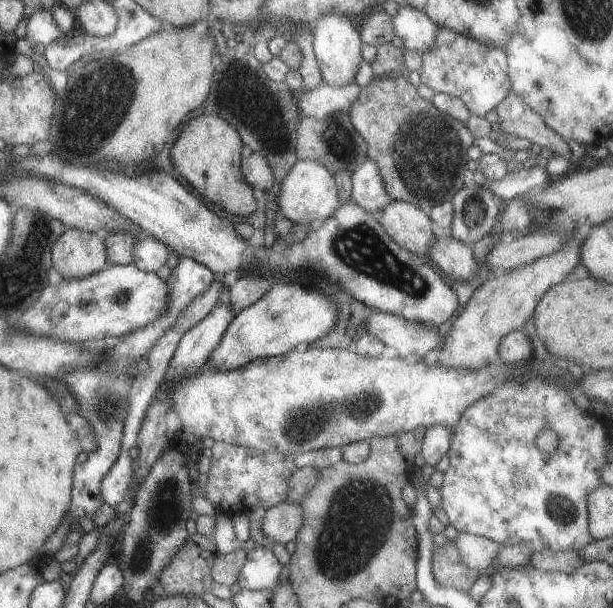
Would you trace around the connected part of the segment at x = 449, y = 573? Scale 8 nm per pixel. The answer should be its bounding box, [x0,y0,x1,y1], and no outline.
[430,541,480,591]

